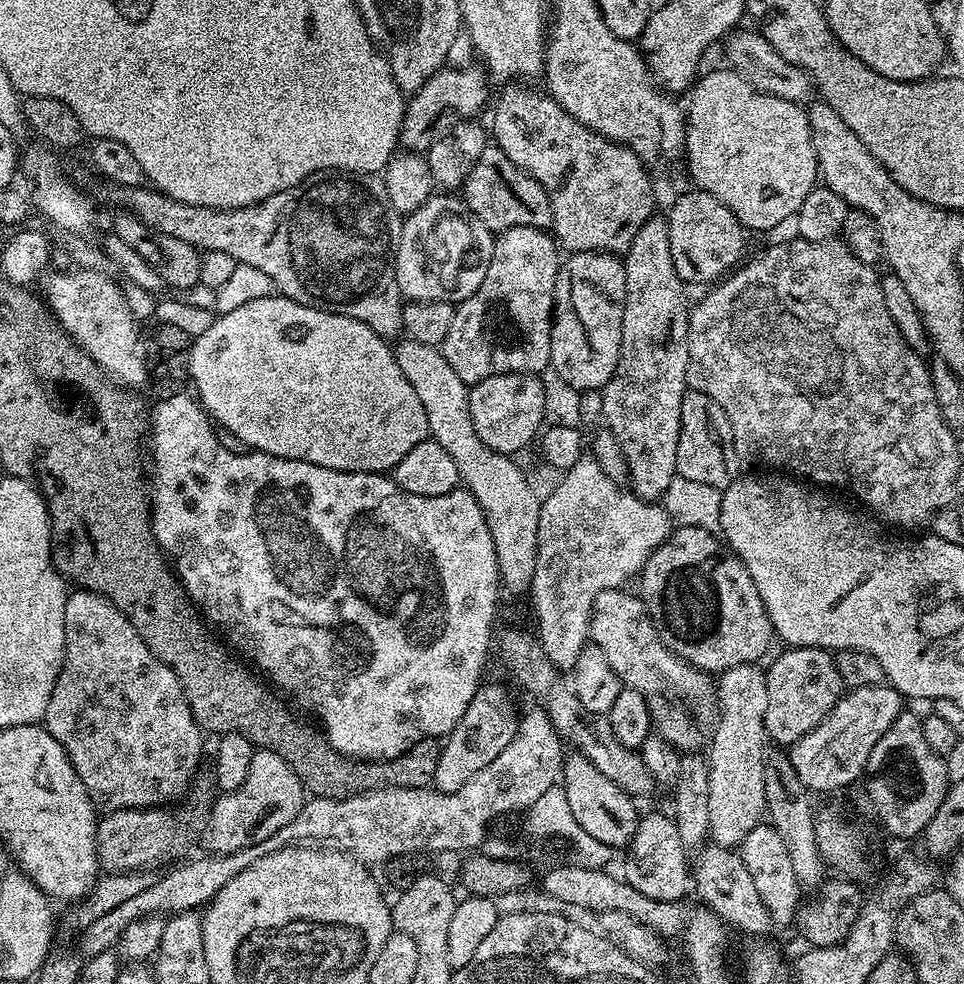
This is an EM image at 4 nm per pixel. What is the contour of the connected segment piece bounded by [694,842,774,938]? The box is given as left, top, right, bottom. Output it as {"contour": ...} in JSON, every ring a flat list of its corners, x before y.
{"contour":[[709,843,707,846,699,849,698,855,694,860,694,892,697,892,699,899,708,905,708,909,716,916,724,921,725,925,731,926,733,929,741,928,744,932,749,932,752,936,760,936,756,938,764,938,768,931,774,928,770,914,766,910,766,906,762,902,762,898,758,894,758,890,754,886,754,878,750,874,750,870,746,866,743,855,739,851,732,848,724,848,716,843]]}

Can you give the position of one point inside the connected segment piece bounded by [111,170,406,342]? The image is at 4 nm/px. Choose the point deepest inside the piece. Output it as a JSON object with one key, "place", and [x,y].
{"place":[329,242]}

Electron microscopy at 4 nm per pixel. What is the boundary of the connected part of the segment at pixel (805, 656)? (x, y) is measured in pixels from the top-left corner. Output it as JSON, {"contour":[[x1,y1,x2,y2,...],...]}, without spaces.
{"contour":[[788,646,785,652,766,668,767,705,764,728,767,739,776,746,797,744,844,695,846,685,838,674,836,657,826,648,798,648]]}

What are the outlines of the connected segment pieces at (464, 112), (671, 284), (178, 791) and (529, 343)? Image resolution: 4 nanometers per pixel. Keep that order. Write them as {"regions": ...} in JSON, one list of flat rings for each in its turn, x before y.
{"regions":[[[445,66,435,72,418,91,411,93,407,101,400,138,398,141,401,149,410,152,427,153,434,142,445,139,457,124,471,121,484,108,488,100,489,77,483,67,477,68,451,68]],[[653,214,642,226,642,230,638,230,638,234,634,234,634,242,630,242,626,255,623,257,624,269,626,270,626,302,624,303,624,313,622,314,622,342,620,343,620,357,618,358,618,366,614,370,614,374,602,389,604,397,602,398,602,419,603,423,614,434,614,438,618,438,618,442,622,446,622,454,626,454,626,466,628,467,628,484,631,491,635,492,644,502,656,502,664,496,670,482,678,473,676,471,676,451,678,450,678,442,680,441,680,407,682,406,682,398,686,391,688,382,688,313,690,311,690,299,684,291,686,285,681,280,678,270,674,270,674,258,670,258,670,234,668,233,668,221,663,215]],[[87,590,69,591,64,625,66,626,64,661,62,662,62,670,54,682,54,694,50,694,50,706,46,706,46,714,42,724,43,727,48,729,48,733,64,748,64,753,70,758,78,778,82,778,92,803,96,805,97,809,116,812,119,808,164,806,169,802,176,802,168,800,176,800,180,795,181,799,189,791,190,785,198,776,196,767,200,764,200,736,202,737,202,729,198,727,196,719,192,716,192,711,186,702,184,691,174,674,174,670,170,670,170,666,166,666,150,651,146,646,146,642,142,642,138,630,134,630,132,623,105,596,100,595,98,592]],[[514,226,493,239,486,278,482,278,482,286,478,286,470,298,456,305,450,334,446,334,442,345,446,362,450,362,454,374,458,374,464,384,471,386,482,382,482,378,507,372,540,374,543,368,551,365,552,308,556,305,556,275,560,272,561,263,557,241,543,228]]]}

